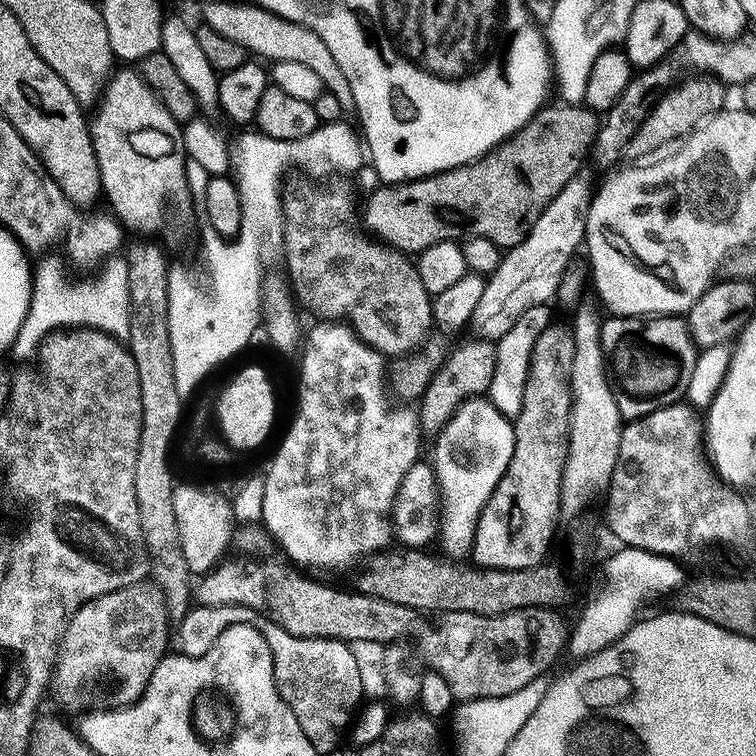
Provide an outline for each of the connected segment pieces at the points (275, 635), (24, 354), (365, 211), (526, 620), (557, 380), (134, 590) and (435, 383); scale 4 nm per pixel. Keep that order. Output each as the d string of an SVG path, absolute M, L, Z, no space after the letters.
M192 606L180 620L180 629L174 636L180 639L179 651L185 656L201 656L214 646L214 638L231 624L252 624L264 635L272 651L274 678L286 706L294 710L294 718L302 726L306 738L314 746L317 754L335 753L341 743L340 735L345 735L350 721L357 715L365 699L358 674L357 663L349 645L342 640L328 640L324 636L302 638L282 630L273 620L252 608L201 608Z
M53 254L43 257L44 260L34 268L32 278L32 301L28 307L28 316L23 319L22 326L15 336L10 349L18 360L32 359L37 355L41 342L49 332L69 327L92 328L106 332L119 340L127 339L129 334L129 318L131 304L129 302L129 268L123 255L117 254L99 269L97 280L88 280L85 284L75 284L64 273L60 260Z
M549 103L535 112L514 135L496 145L492 151L469 164L422 176L418 180L405 180L403 184L384 184L362 204L362 224L381 244L397 248L405 254L419 254L434 242L463 241L469 236L490 238L502 250L518 246L530 234L534 222L554 202L554 198L581 171L580 163L586 160L596 137L597 113L580 104Z
M548 606L519 608L497 616L483 616L473 612L442 612L433 615L431 620L432 624L426 625L417 634L414 644L425 665L446 678L446 686L450 686L450 694L456 702L513 694L531 679L545 675L544 668L554 667L556 659L565 655L569 643L569 625L564 625L563 618Z
M553 322L538 334L534 352L530 354L526 388L522 390L522 410L512 425L514 430L514 454L510 454L510 466L506 474L494 486L494 494L486 502L476 523L472 539L470 560L475 567L494 570L522 570L545 563L548 547L552 544L552 530L560 511L560 479L568 457L569 412L572 405L572 388L568 385L570 370L574 366L574 334L567 323Z
M137 582L134 584L126 584L123 588L114 590L110 594L102 594L98 598L94 598L90 602L86 602L75 612L74 615L68 617L68 623L64 625L64 631L60 638L58 651L56 654L56 666L52 669L52 682L50 685L50 696L53 696L58 703L64 708L69 708L75 714L83 714L89 710L107 710L110 708L124 708L128 704L135 704L140 699L140 695L146 690L146 686L150 682L150 674L154 674L154 670L158 666L158 662L169 651L168 636L170 640L170 628L168 632L168 615L170 609L164 603L164 596L160 593L159 588L148 582Z
M483 338L471 339L462 341L453 352L449 351L445 355L440 361L440 367L429 380L428 387L424 389L424 395L419 397L418 419L425 433L439 433L452 417L452 413L456 412L465 401L483 397L487 393L490 378L494 378L496 346L493 341Z

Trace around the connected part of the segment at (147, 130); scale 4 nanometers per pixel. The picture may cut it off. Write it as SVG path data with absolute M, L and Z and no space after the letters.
M128 66L121 68L124 68L121 72L120 69L113 71L108 77L95 109L96 117L92 116L90 120L103 199L108 199L107 207L129 233L140 232L136 234L144 238L159 238L165 245L180 244L188 236L188 223L198 216L197 205L196 208L192 205L193 185L186 178L189 165L186 163L184 133L178 121L166 111L164 103L153 94L150 86L146 86L139 71L132 69L131 72Z

